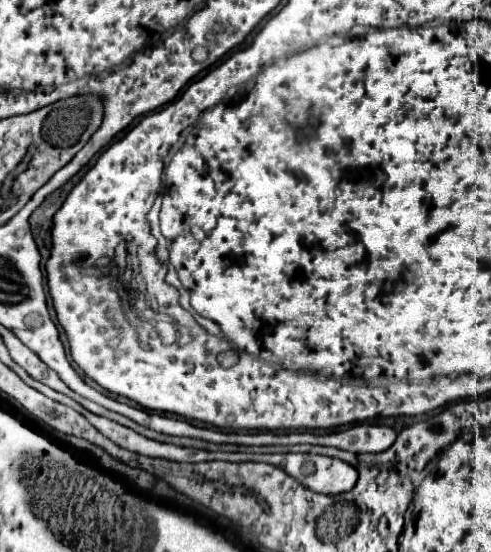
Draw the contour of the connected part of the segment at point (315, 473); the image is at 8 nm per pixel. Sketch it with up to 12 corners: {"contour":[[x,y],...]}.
{"contour":[[247,453],[315,493],[339,495],[357,483],[345,461],[313,455]]}

